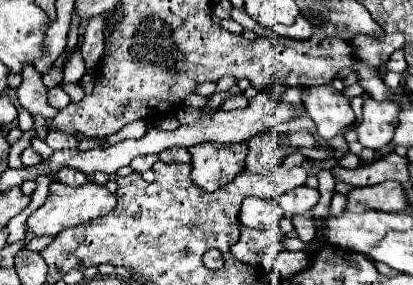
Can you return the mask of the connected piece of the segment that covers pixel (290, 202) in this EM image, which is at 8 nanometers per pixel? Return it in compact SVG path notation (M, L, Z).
M302 185L302 187L288 191L284 197L280 197L278 205L284 211L284 215L296 215L296 213L312 209L318 203L318 197L320 195L318 195L316 189Z

